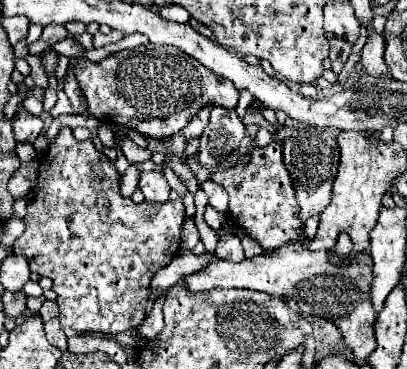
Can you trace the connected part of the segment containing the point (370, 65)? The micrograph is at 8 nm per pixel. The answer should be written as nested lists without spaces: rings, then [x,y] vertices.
[[[369,25],[369,37],[367,37],[365,47],[361,49],[361,61],[367,69],[367,73],[373,75],[373,77],[387,73],[387,65],[383,61],[383,49],[385,49],[383,35],[377,35]]]

